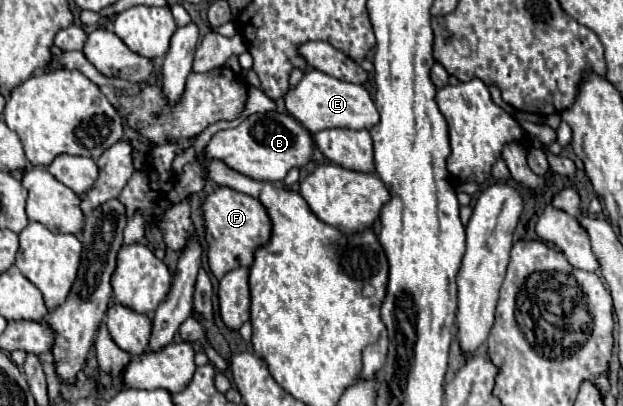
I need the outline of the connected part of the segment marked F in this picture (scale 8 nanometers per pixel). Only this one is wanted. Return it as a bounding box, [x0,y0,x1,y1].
[201,186,271,280]

